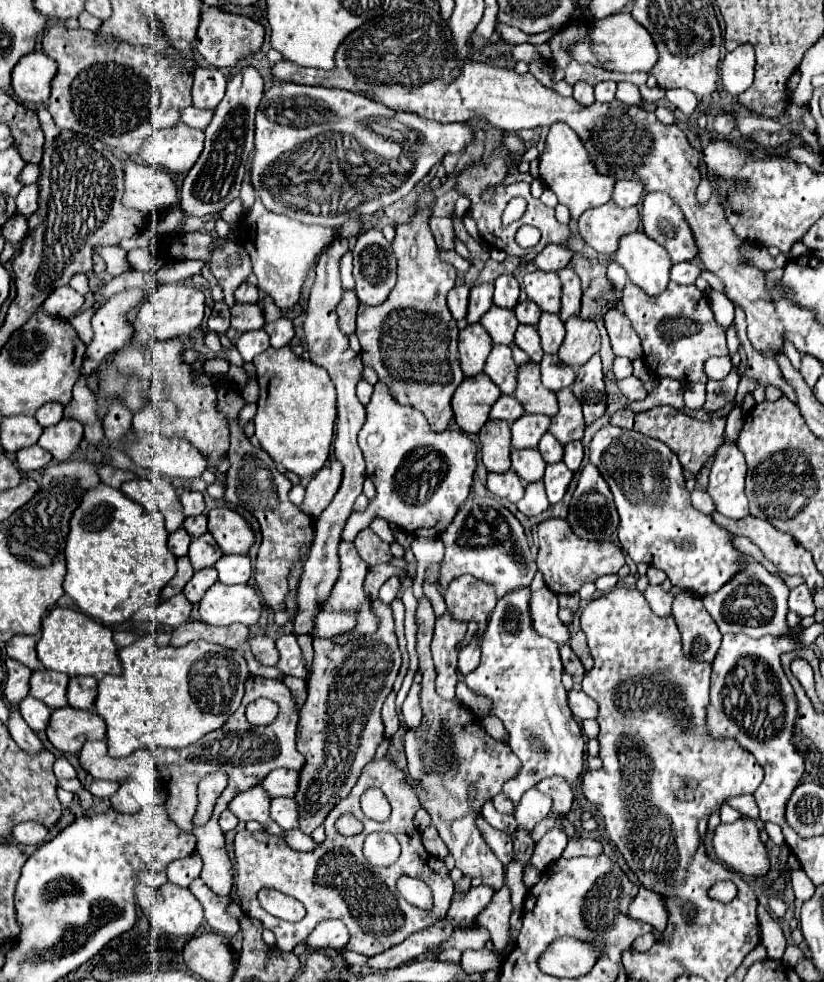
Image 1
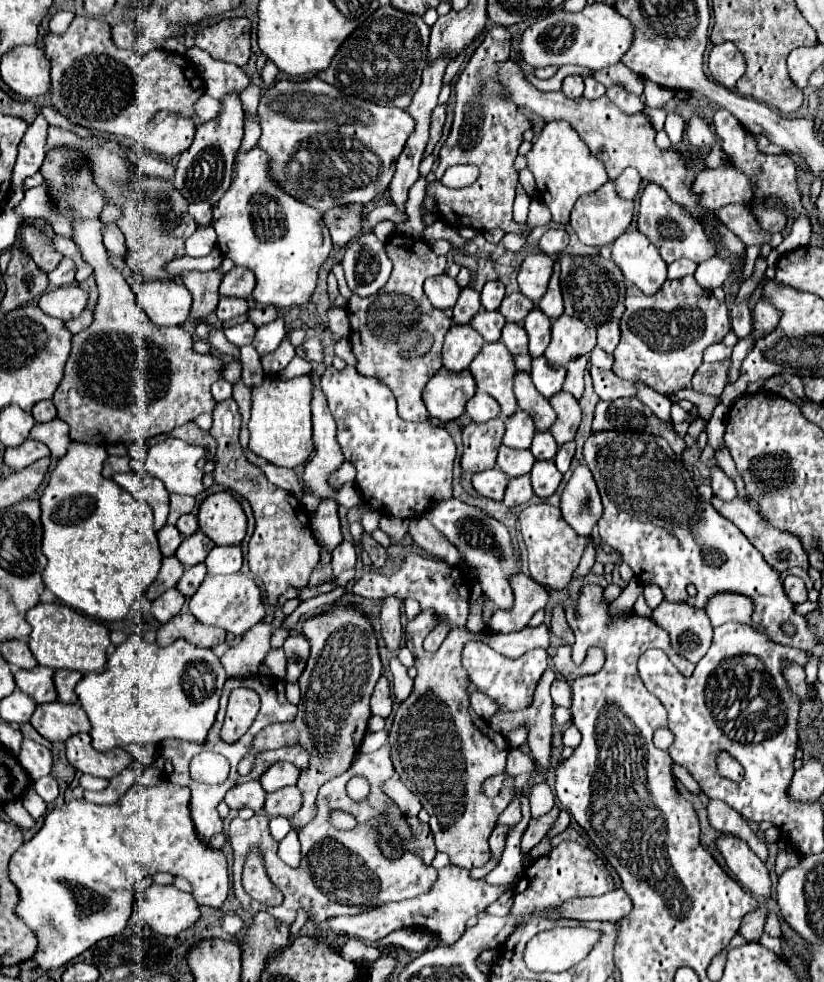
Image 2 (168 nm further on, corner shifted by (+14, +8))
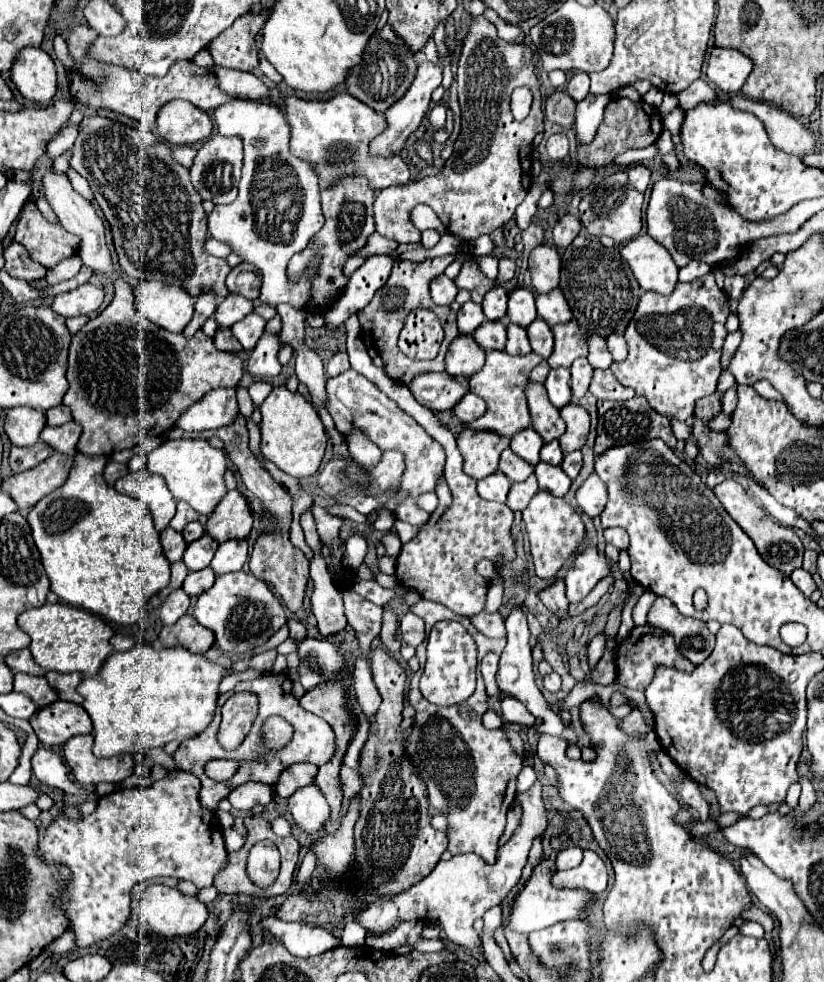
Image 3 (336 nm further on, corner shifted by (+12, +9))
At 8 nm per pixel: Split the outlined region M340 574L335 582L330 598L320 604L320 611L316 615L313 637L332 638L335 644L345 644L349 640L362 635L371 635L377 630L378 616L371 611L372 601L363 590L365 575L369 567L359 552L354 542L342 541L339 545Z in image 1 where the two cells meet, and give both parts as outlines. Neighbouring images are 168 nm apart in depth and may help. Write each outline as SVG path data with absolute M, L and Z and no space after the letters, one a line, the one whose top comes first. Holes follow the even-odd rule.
M342 541L339 545L339 560L340 560L340 574L338 581L335 582L333 590L330 593L330 598L326 599L326 602L320 604L322 611L327 612L341 612L341 611L354 611L357 614L358 624L356 628L348 634L339 634L332 638L335 644L345 644L349 640L356 639L362 635L371 635L377 630L378 616L371 611L372 601L369 599L365 590L363 590L365 575L369 571L369 567L363 558L359 556L359 552L355 547L354 542Z
M320 611L316 615L313 637L334 638L339 634L351 633L358 624L354 611L327 612Z

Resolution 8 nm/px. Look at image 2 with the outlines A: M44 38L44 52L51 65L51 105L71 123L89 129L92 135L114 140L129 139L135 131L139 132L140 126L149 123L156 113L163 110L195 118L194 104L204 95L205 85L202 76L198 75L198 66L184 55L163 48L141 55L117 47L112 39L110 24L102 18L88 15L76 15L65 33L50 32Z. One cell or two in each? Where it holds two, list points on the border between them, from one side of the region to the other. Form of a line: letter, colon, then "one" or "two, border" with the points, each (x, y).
A: one

